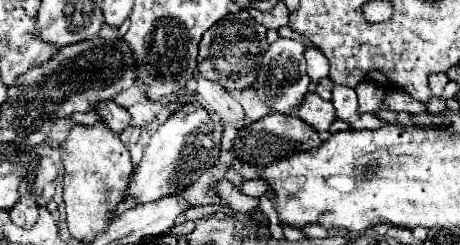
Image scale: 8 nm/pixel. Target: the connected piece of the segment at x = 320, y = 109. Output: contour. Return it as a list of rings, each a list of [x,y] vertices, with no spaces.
[[[306,93],[306,99],[302,99],[302,103],[298,105],[298,111],[294,111],[294,115],[300,117],[302,121],[310,123],[310,127],[314,127],[316,131],[326,131],[332,125],[332,121],[336,119],[332,103],[320,99],[318,93]]]

